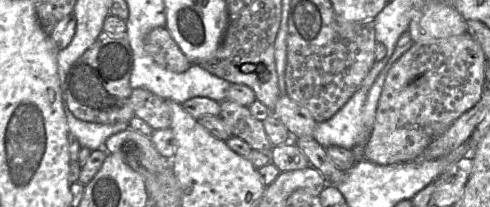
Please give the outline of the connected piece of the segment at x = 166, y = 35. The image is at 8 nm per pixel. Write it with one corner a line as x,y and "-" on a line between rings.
166,27
154,28
145,36
144,49
157,64
168,71
181,73
192,65

